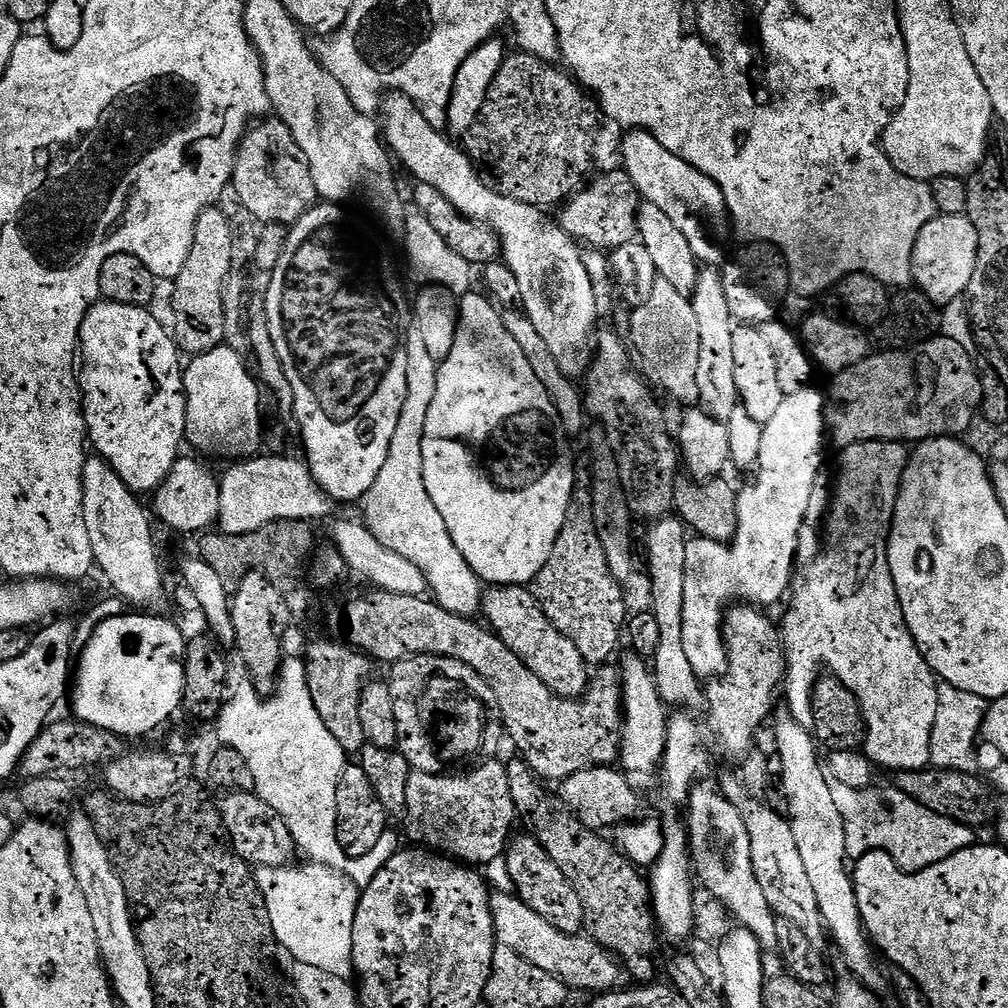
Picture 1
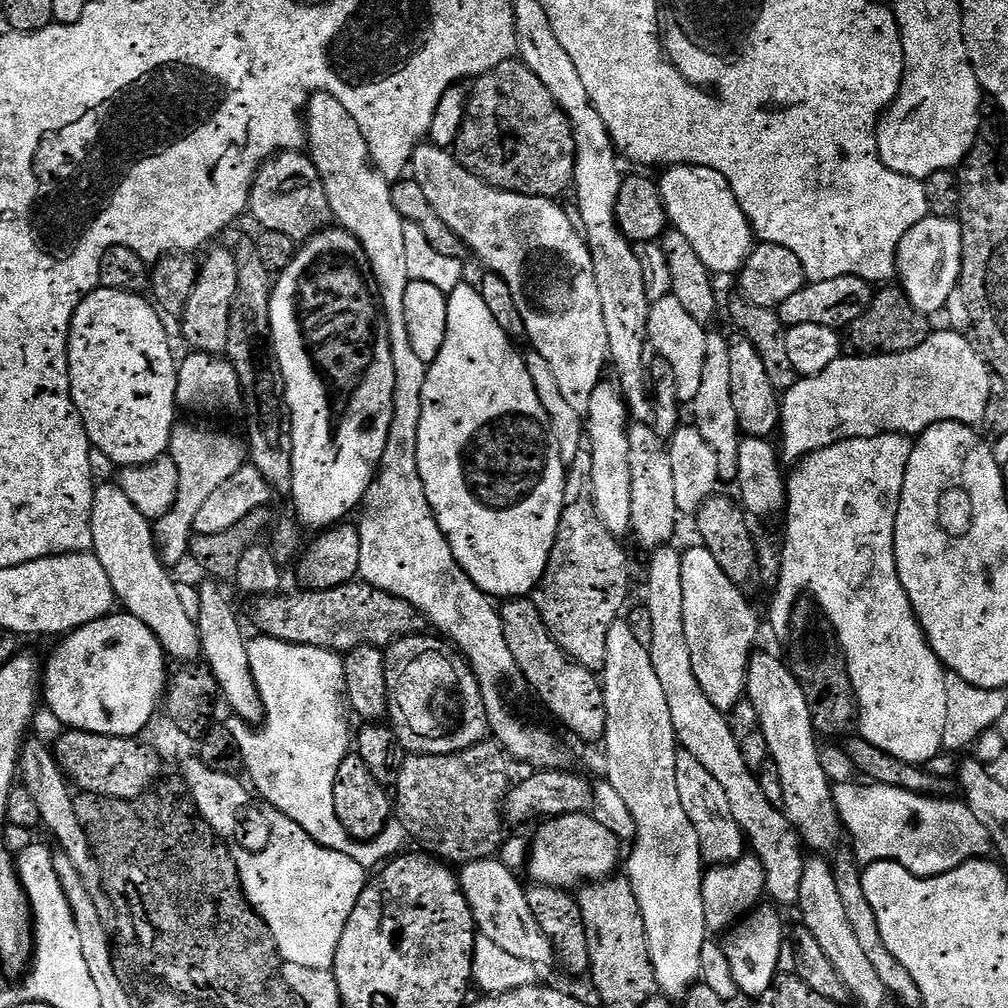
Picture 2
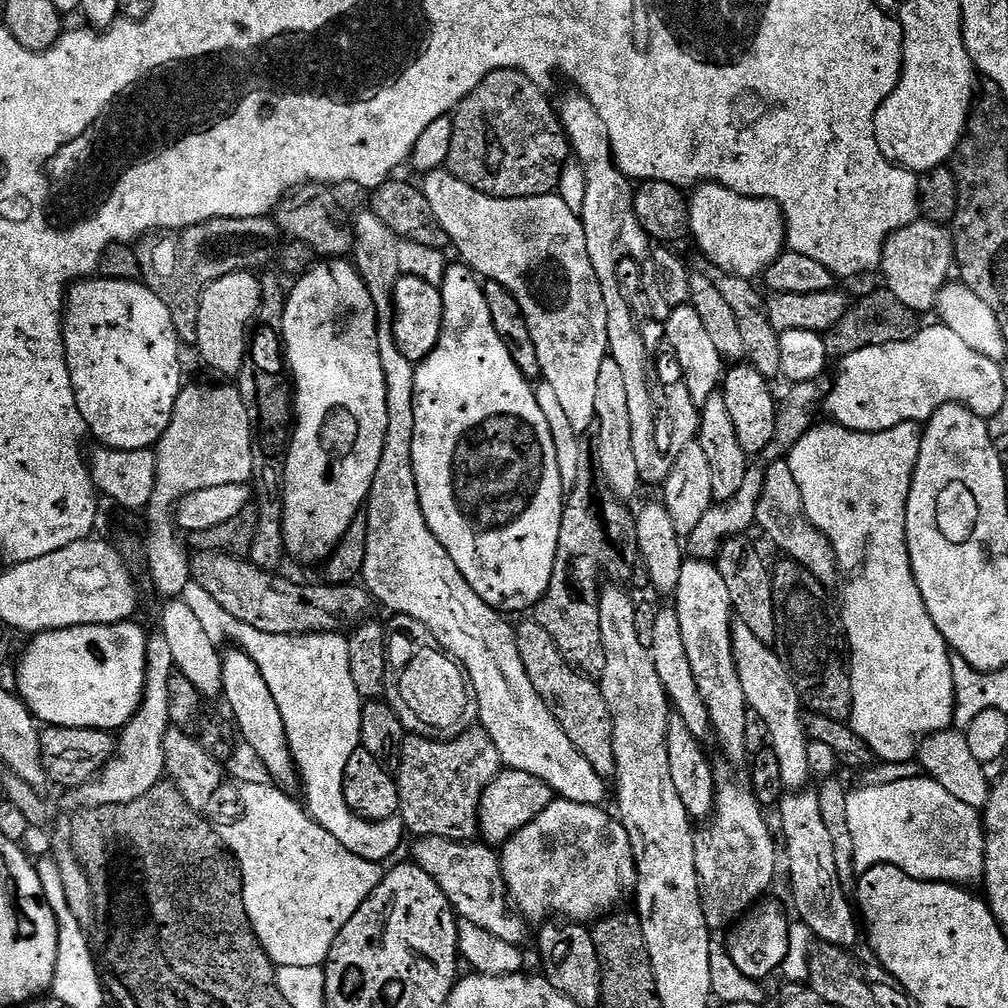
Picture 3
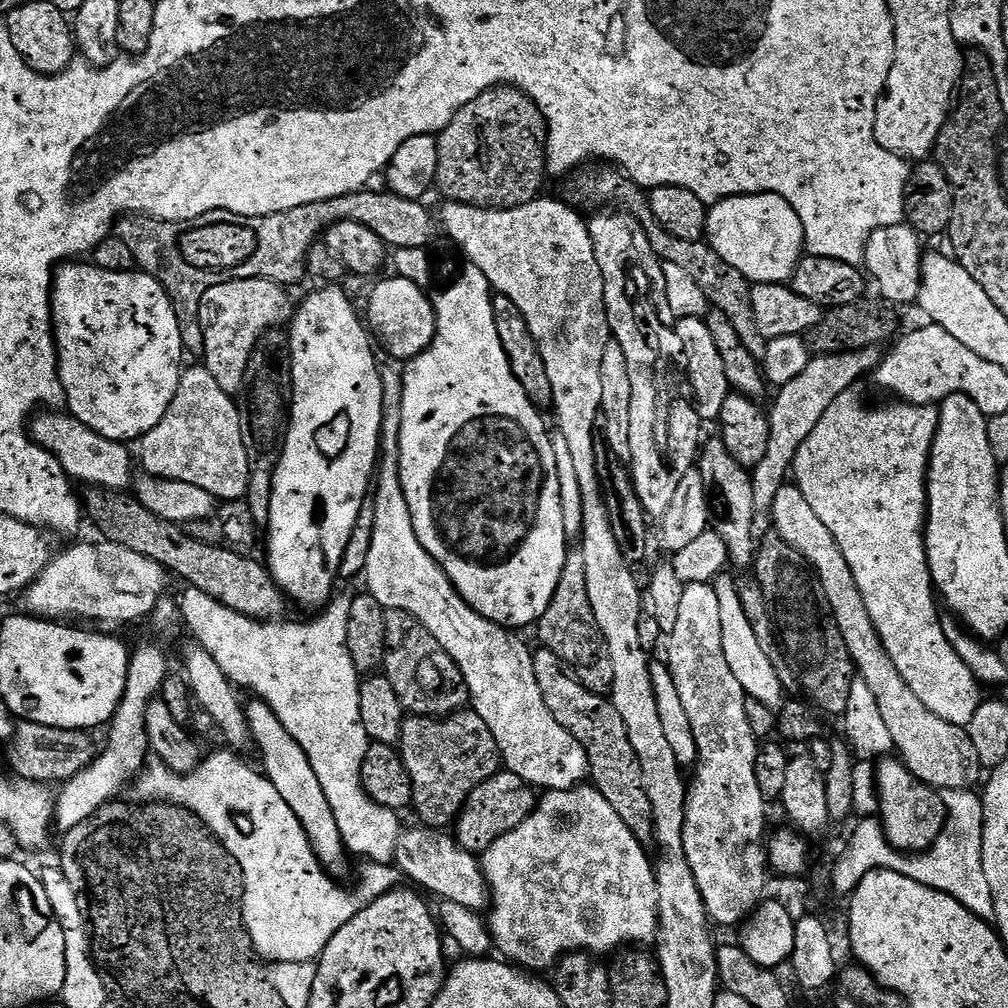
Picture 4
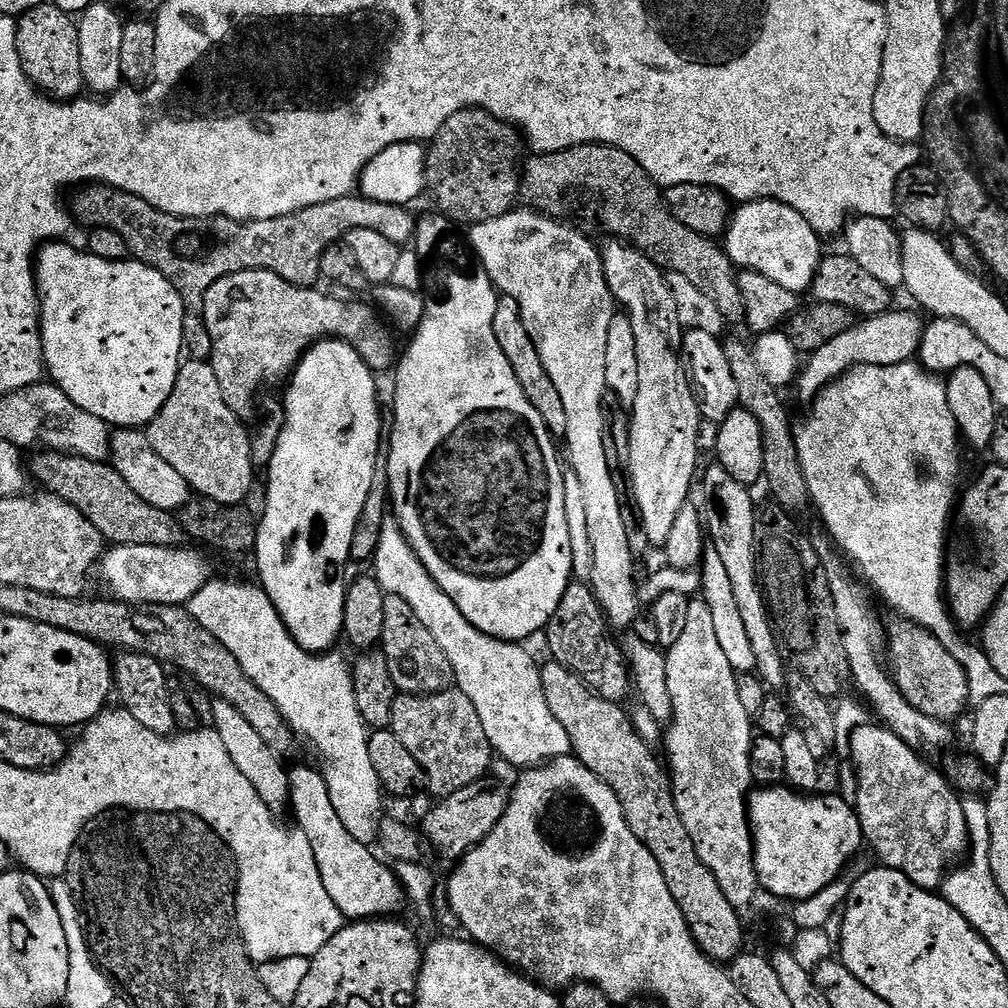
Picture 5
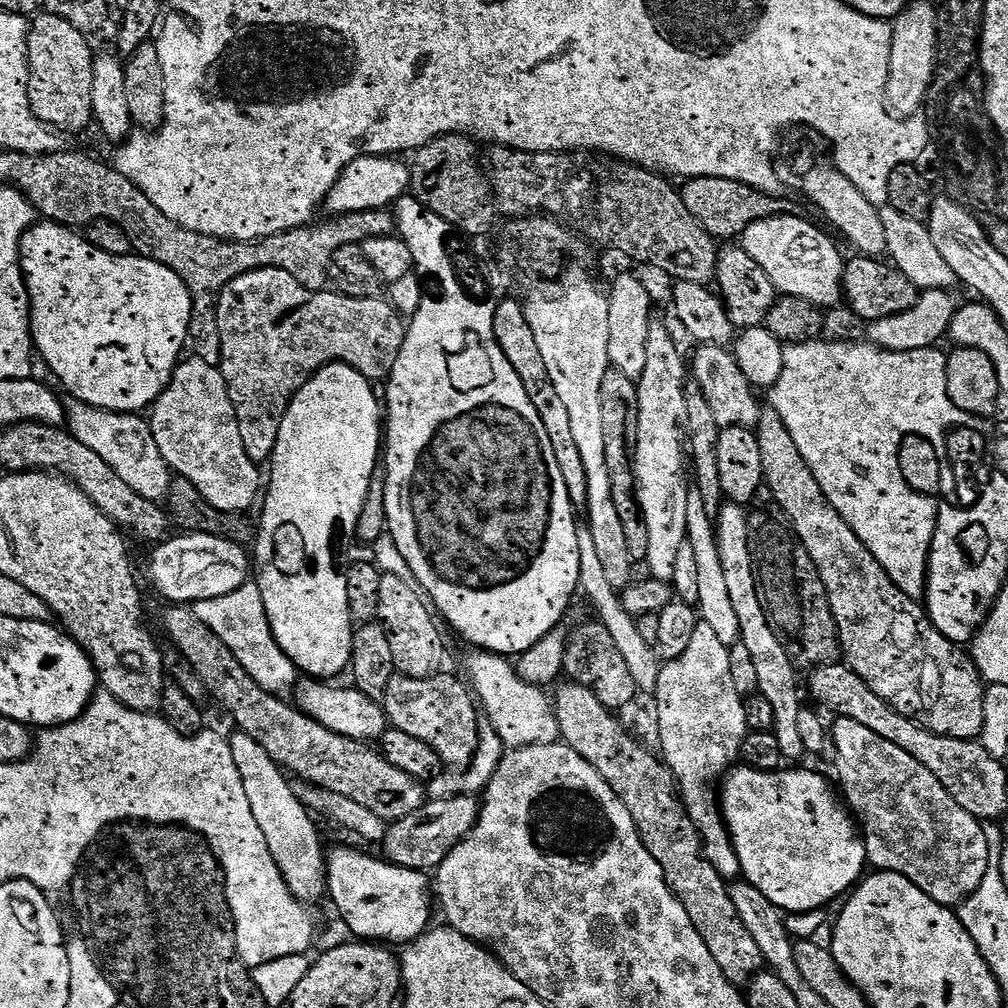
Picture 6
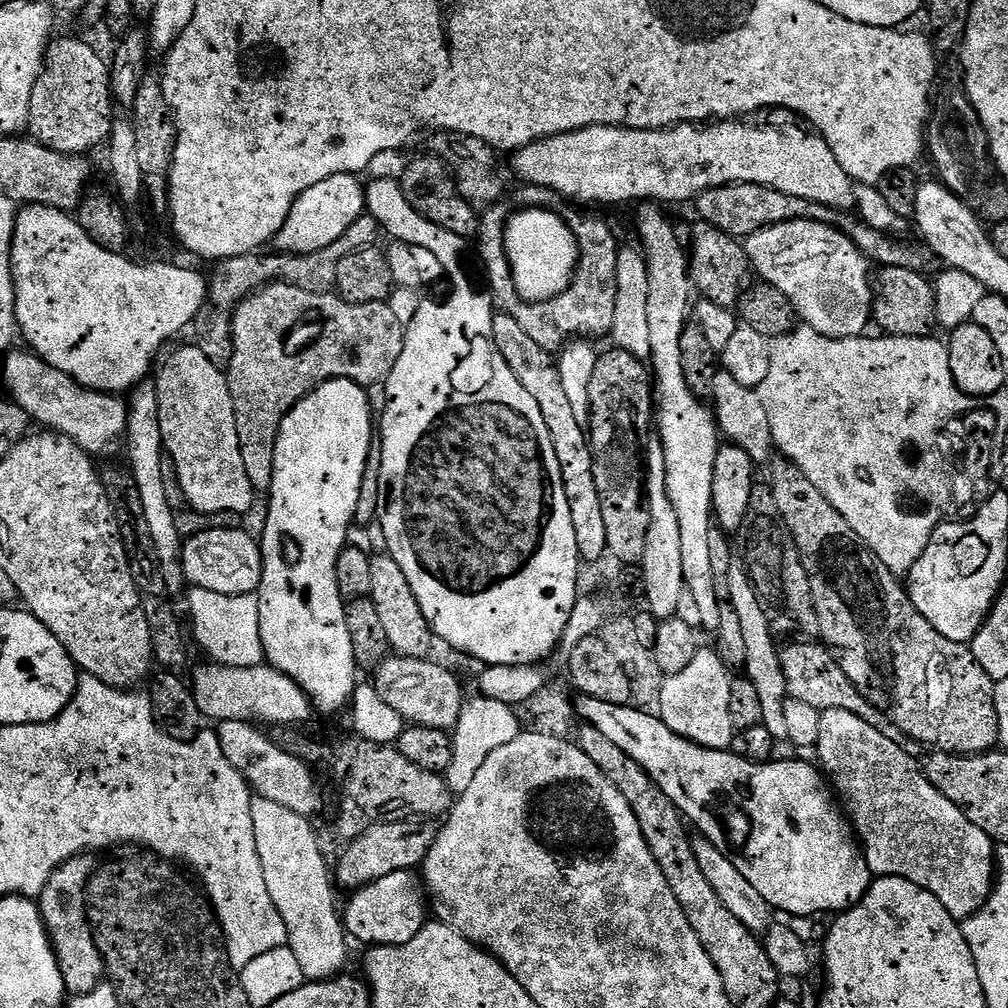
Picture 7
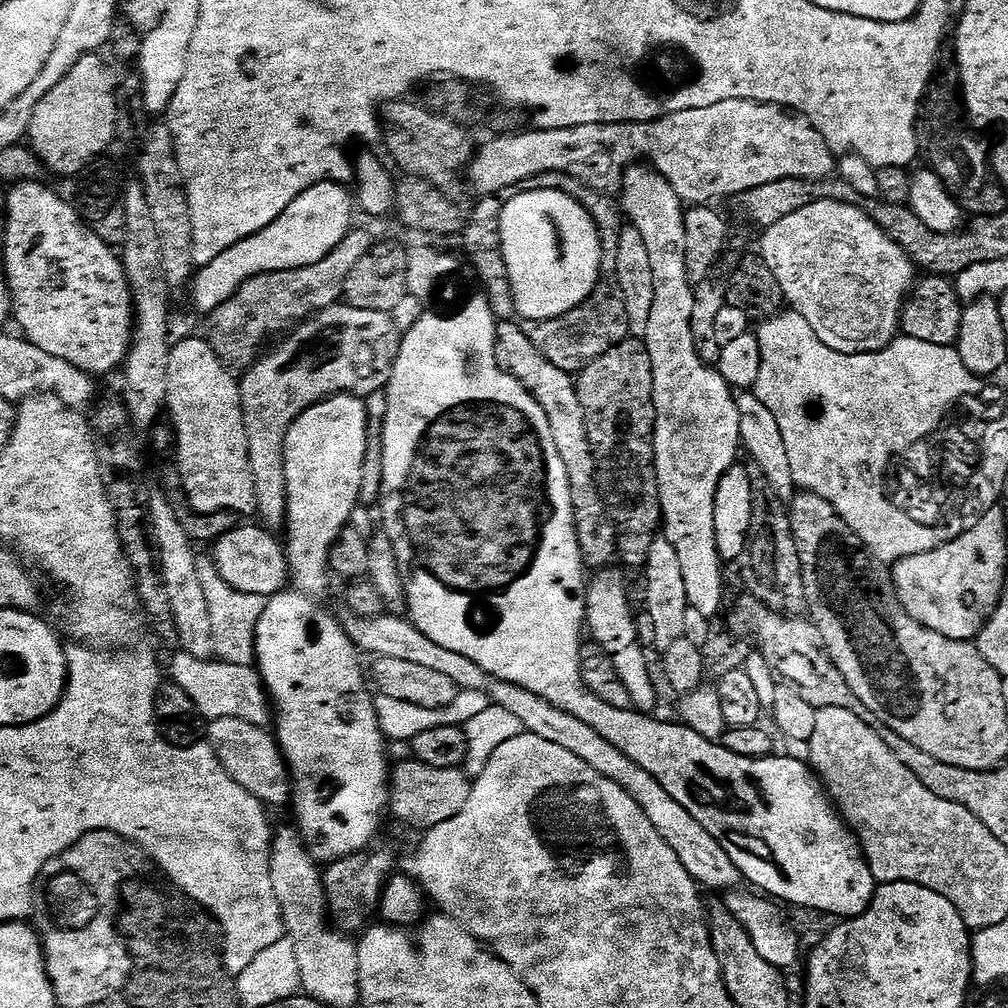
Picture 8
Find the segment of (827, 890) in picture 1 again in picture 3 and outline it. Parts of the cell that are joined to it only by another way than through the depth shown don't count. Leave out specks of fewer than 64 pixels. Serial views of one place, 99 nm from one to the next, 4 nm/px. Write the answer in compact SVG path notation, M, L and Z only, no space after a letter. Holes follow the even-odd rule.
M739 622L732 625L732 653L738 670L738 682L742 682L744 702L751 711L766 722L770 750L782 766L782 782L785 789L800 790L810 780L806 750L808 734L804 731L804 716L800 695L792 681L792 675L784 665L775 647L762 643L752 631Z

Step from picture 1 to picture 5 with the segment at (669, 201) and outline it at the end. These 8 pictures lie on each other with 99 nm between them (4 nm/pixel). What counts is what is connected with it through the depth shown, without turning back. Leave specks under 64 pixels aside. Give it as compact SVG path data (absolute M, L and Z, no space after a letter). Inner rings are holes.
M754 200L744 202L731 213L728 231L722 240L722 247L728 253L737 269L766 274L778 286L797 294L807 293L816 277L822 259L821 237L790 206L777 200Z

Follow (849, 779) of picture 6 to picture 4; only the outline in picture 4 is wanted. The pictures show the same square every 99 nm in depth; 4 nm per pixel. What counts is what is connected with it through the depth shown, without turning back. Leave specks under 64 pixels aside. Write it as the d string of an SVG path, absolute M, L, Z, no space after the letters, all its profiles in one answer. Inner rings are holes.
M884 758L875 765L876 797L879 800L878 819L893 848L905 854L927 852L944 829L944 802L937 789L916 780L914 774L899 759Z

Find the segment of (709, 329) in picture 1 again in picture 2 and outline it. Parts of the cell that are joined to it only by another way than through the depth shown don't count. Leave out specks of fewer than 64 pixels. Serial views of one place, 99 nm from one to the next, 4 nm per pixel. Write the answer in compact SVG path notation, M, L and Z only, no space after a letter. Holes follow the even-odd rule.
M714 330L708 332L706 342L706 367L702 370L702 387L698 390L698 398L694 398L690 411L696 415L695 428L710 442L710 446L718 454L718 474L721 481L735 481L738 474L738 450L742 433L738 422L738 410L734 410L734 390L730 388L730 344L723 340Z

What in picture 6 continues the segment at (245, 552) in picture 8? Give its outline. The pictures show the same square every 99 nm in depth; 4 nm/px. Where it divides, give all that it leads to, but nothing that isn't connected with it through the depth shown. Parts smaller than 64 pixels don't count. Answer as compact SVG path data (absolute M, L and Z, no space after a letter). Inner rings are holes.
M197 532L174 536L157 543L151 549L151 552L153 551L152 557L148 560L148 580L156 587L157 594L165 596L168 602L176 606L191 606L200 600L222 598L222 594L230 594L242 585L249 583L250 556L249 553L248 556L244 553L247 552L245 545L235 544L226 538L218 538L210 534L198 534Z

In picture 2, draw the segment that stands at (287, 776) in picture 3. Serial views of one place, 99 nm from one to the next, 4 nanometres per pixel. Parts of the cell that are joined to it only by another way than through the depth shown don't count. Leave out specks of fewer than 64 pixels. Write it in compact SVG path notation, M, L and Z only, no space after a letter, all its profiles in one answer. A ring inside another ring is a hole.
M216 582L199 585L200 614L198 627L200 630L200 650L203 663L214 674L220 687L223 703L228 703L236 711L240 720L248 724L260 726L265 723L264 703L256 685L254 671L254 656L250 651L250 644L244 641L244 632L240 629L240 620L228 601L228 596L223 592L221 585Z

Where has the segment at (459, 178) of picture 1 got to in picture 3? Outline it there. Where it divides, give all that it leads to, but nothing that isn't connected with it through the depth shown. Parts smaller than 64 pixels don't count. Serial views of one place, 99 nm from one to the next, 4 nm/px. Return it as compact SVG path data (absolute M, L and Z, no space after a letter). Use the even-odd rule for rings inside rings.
M447 170L427 173L423 180L422 191L426 202L430 206L430 210L434 210L434 218L438 218L442 230L446 230L451 247L453 249L456 247L460 251L459 259L467 264L477 277L483 278L485 281L498 282L502 286L506 286L506 290L510 290L510 294L514 294L518 306L522 306L526 326L530 326L530 338L534 338L534 350L538 350L538 366L543 383L550 385L556 392L570 421L570 426L574 428L576 433L584 434L587 428L589 431L596 423L594 398L598 387L598 370L602 367L602 362L609 359L610 353L608 350L608 331L606 330L606 302L602 298L602 286L598 286L598 274L594 274L594 266L590 266L590 253L586 250L586 230L582 226L578 213L570 210L570 206L566 206L566 202L559 194L499 200L474 190L472 186L466 186L466 182L462 182L453 172Z

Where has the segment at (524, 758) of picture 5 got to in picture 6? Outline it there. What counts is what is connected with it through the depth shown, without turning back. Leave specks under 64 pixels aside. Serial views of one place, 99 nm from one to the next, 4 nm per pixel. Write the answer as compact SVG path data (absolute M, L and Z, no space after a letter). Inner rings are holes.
M495 654L472 655L476 656L468 660L467 679L487 723L498 734L498 738L502 738L504 745L513 749L557 743L560 740L560 727L549 693L547 696L543 687L522 679L516 673L511 659Z

